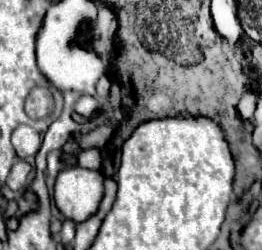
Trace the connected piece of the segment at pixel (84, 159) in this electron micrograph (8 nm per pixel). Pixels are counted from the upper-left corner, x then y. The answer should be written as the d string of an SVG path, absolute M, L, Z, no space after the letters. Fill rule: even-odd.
M98 147L84 149L84 151L80 151L80 155L76 157L76 161L78 161L80 167L86 167L86 169L100 169L100 149L98 149Z

